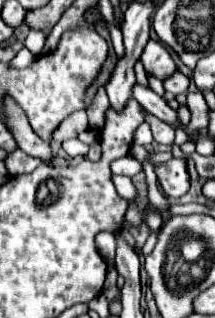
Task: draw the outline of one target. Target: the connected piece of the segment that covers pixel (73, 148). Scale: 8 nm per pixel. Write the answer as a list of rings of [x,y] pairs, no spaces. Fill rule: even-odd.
[[[69,139],[69,141],[63,141],[63,149],[65,149],[71,157],[87,157],[89,145],[81,143],[79,139]]]

